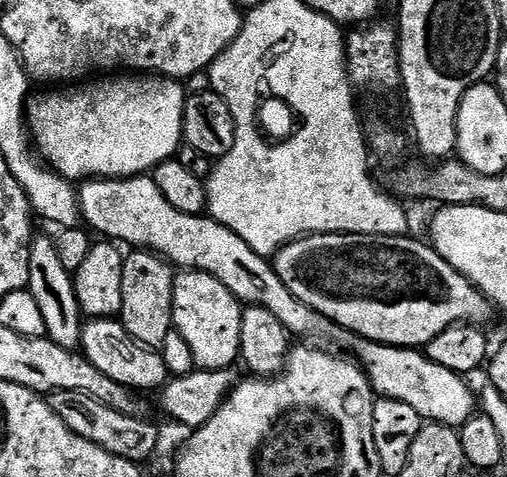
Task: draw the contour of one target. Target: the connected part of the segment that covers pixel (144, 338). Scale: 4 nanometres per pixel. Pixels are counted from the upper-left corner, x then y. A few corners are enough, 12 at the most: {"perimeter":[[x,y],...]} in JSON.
{"perimeter":[[157,252],[123,257],[125,330],[162,349],[177,272]]}

